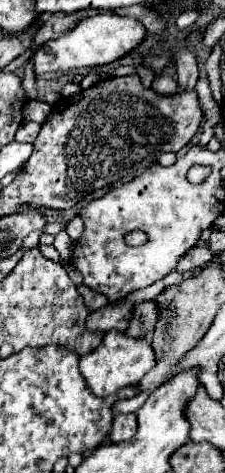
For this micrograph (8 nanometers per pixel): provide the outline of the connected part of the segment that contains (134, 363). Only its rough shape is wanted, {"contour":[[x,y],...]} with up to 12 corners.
{"contour":[[105,333],[79,359],[87,389],[107,397],[155,367],[145,339]]}

